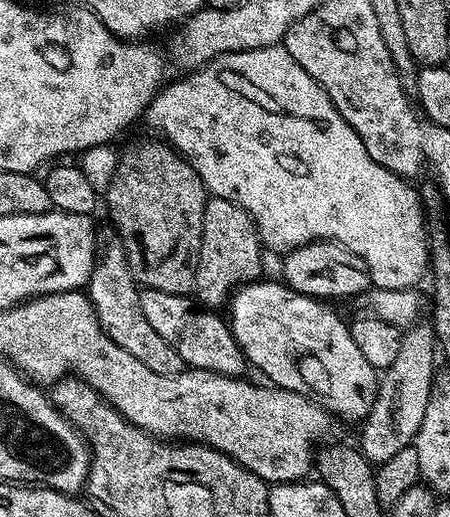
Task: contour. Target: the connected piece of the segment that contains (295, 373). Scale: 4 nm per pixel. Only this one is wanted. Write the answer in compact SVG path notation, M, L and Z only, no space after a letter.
M282 281L263 282L242 284L229 299L229 326L248 364L267 378L264 380L314 399L332 416L366 419L373 409L379 375L357 349L345 319L343 323L334 306L322 299L294 291Z

